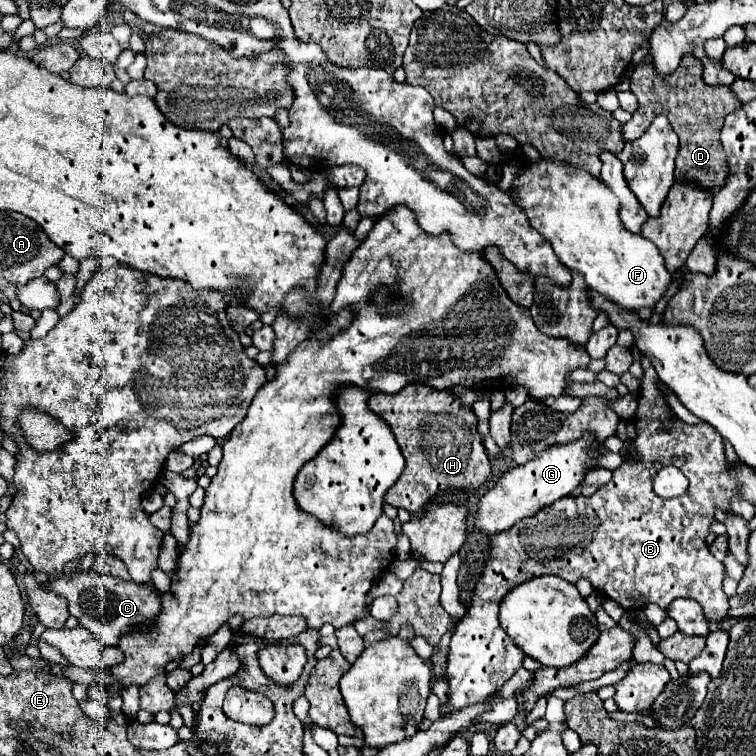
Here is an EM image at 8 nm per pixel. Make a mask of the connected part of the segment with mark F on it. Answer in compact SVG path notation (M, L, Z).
M543 157L537 165L527 165L517 171L511 193L515 205L523 209L531 227L537 229L553 245L557 259L567 269L579 271L585 277L587 287L607 295L607 299L611 299L613 303L637 311L643 307L653 307L671 285L673 275L665 269L659 249L651 241L643 239L641 235L631 235L631 231L623 227L619 219L619 199L601 179L593 177L591 173Z

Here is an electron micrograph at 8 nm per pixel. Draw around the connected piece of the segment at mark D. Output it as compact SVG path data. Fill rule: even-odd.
M691 53L683 55L679 67L671 75L661 75L653 67L653 57L647 55L631 75L631 93L639 99L639 107L631 121L621 127L623 141L635 141L647 131L647 125L657 115L665 115L671 121L673 131L679 135L679 155L675 159L675 181L695 183L707 193L719 191L729 175L729 165L719 141L719 125L725 117L739 109L743 103L735 97L731 87L707 87L701 79L703 65Z

